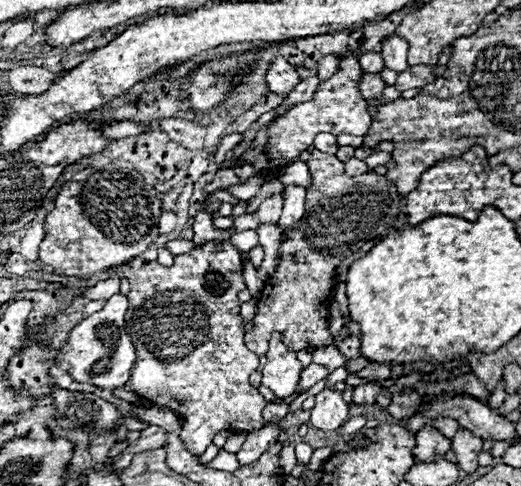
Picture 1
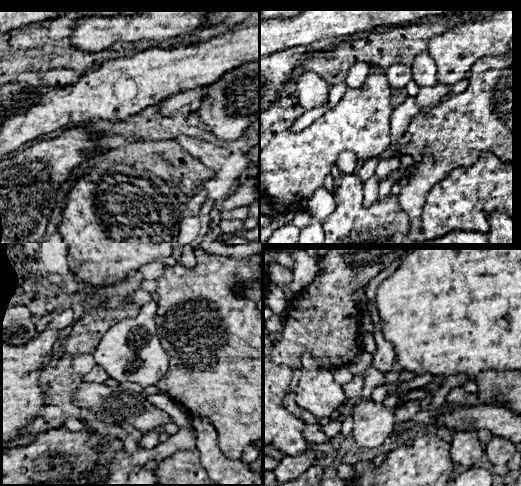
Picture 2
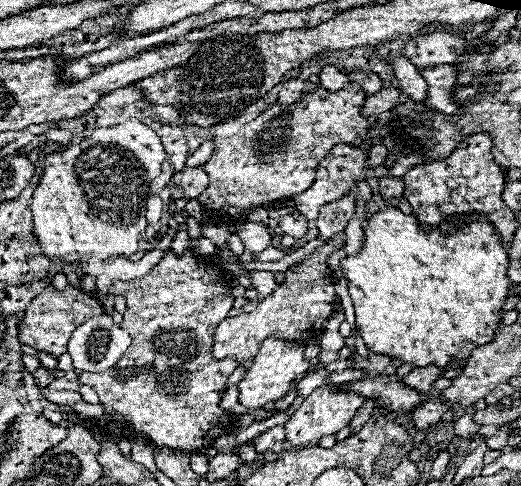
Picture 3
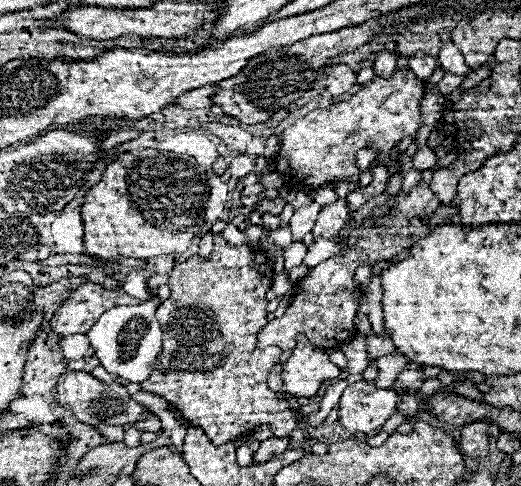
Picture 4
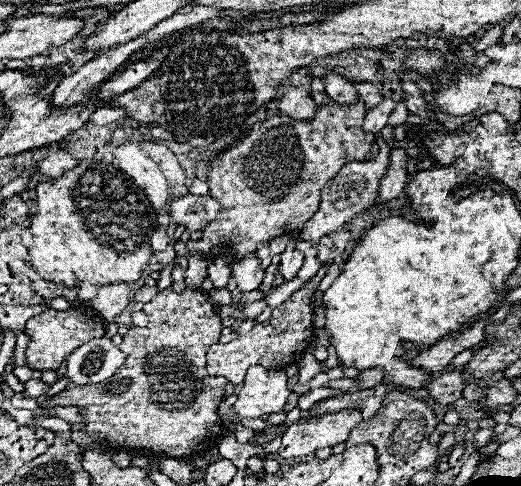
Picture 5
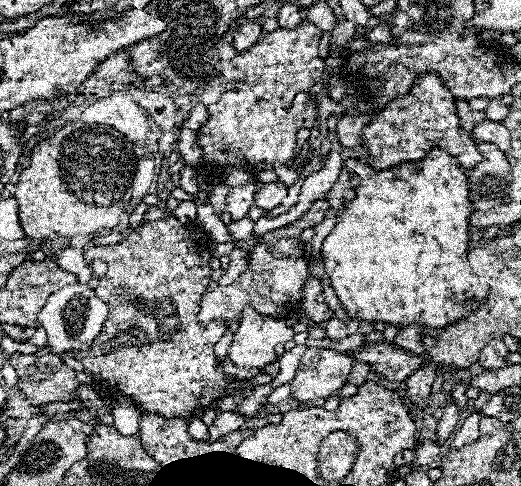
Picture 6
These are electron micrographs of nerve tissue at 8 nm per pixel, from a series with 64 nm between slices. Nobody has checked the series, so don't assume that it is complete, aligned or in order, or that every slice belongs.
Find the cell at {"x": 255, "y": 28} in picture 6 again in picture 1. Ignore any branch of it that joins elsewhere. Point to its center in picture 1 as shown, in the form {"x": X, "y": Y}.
{"x": 282, "y": 77}

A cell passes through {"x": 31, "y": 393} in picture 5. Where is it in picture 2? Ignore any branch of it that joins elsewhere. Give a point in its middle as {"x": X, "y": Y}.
{"x": 113, "y": 404}

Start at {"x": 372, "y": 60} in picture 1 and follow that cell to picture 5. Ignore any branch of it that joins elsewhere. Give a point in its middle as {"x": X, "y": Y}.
{"x": 370, "y": 95}

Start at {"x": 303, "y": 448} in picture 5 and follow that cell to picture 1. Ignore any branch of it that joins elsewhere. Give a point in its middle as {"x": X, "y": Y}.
{"x": 330, "y": 411}

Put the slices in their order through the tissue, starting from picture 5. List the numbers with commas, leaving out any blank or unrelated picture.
5, 3, 6, 4, 2, 1

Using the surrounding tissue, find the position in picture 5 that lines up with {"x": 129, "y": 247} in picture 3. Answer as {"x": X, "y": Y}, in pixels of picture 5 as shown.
{"x": 133, "y": 277}

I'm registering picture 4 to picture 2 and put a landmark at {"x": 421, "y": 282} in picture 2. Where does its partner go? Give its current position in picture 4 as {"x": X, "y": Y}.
{"x": 432, "y": 276}

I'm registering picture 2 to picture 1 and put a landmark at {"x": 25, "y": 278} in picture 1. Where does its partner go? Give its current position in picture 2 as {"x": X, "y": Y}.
{"x": 57, "y": 292}

